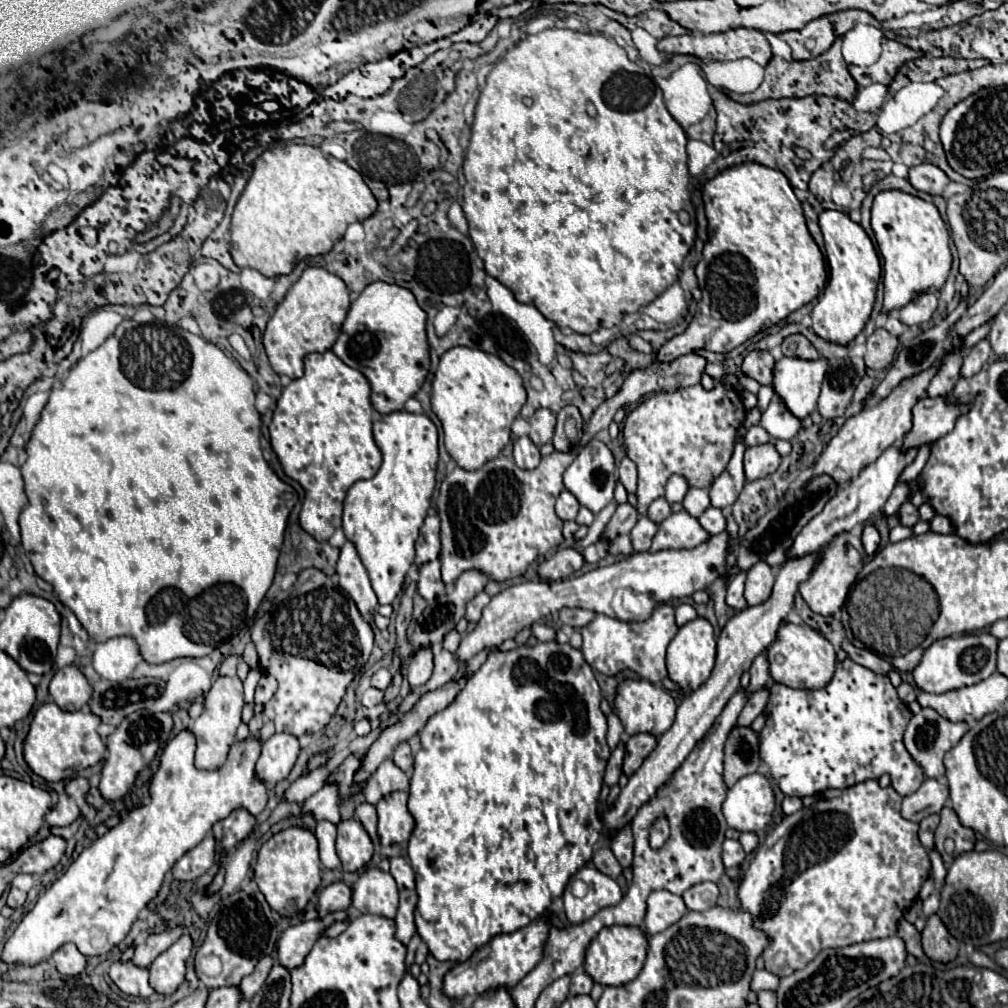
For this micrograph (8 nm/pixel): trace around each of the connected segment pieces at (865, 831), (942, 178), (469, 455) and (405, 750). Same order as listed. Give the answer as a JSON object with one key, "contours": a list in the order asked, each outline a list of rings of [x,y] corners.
{"contours":[[[[867,780],[855,786],[849,786],[843,790],[841,796],[831,798],[831,800],[817,800],[815,804],[801,808],[799,812],[785,816],[783,822],[767,836],[767,840],[757,848],[755,856],[749,862],[749,868],[743,872],[739,888],[737,888],[737,896],[741,900],[741,906],[751,912],[755,916],[755,926],[765,930],[765,934],[773,940],[763,954],[765,960],[765,968],[777,976],[789,976],[797,970],[801,970],[803,966],[807,966],[821,950],[827,948],[843,948],[843,946],[851,946],[851,944],[859,944],[859,942],[867,942],[867,940],[875,940],[875,938],[887,938],[887,936],[895,936],[897,934],[897,922],[901,920],[905,908],[919,896],[921,884],[929,878],[929,870],[931,870],[931,862],[927,856],[927,850],[921,846],[919,838],[917,838],[917,830],[919,826],[915,822],[909,822],[905,818],[901,818],[899,810],[901,810],[901,796],[891,788],[881,788],[877,780]]],[[[919,164],[909,170],[909,182],[915,190],[927,192],[931,196],[941,196],[945,186],[949,184],[949,178],[941,168],[933,164]]],[[[457,346],[447,350],[439,360],[433,378],[431,406],[441,420],[449,456],[465,470],[477,470],[501,454],[511,440],[511,424],[519,416],[525,400],[523,380],[495,354]]],[[[401,742],[401,744],[393,750],[391,760],[393,760],[403,772],[411,772],[411,770],[413,770],[413,754],[411,754],[411,748],[409,748],[407,742]]]]}

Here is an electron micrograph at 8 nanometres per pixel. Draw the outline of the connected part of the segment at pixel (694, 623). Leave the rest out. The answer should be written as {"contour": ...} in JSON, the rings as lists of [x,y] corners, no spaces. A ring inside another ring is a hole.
{"contour":[[[695,618],[679,628],[677,636],[669,642],[667,648],[667,672],[669,678],[681,688],[681,692],[687,696],[689,692],[695,692],[711,674],[715,664],[715,636],[713,628],[705,618]]]}

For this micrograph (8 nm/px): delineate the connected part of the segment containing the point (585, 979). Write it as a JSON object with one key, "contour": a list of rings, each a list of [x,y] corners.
{"contour":[[[575,972],[571,976],[571,988],[569,992],[575,996],[575,994],[589,994],[593,988],[593,980],[587,972]]]}

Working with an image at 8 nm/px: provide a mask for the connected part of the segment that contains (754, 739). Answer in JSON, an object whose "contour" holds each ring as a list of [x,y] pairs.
{"contour":[[[735,726],[725,742],[725,786],[731,788],[741,776],[757,772],[759,764],[759,734],[749,726]]]}

